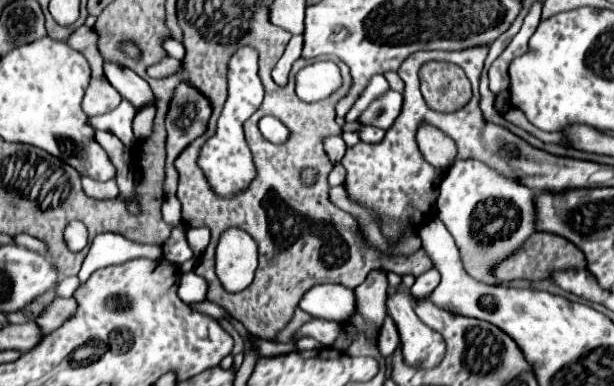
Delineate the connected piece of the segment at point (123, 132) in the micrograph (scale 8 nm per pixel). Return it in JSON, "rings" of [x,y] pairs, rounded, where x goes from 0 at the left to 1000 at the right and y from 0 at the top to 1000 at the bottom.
{"rings":[[[199,259],[195,275],[169,301],[156,301],[143,306],[143,326],[150,326],[153,337],[173,337],[182,342],[186,352],[192,352],[205,383],[215,383],[221,373],[221,358],[215,347],[215,306],[221,295],[221,280],[208,264]]]}

